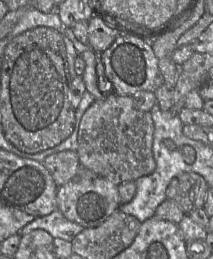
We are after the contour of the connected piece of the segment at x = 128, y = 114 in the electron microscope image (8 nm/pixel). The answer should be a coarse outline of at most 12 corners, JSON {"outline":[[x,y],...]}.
{"outline":[[95,99],[80,165],[116,185],[156,168],[151,112]]}

